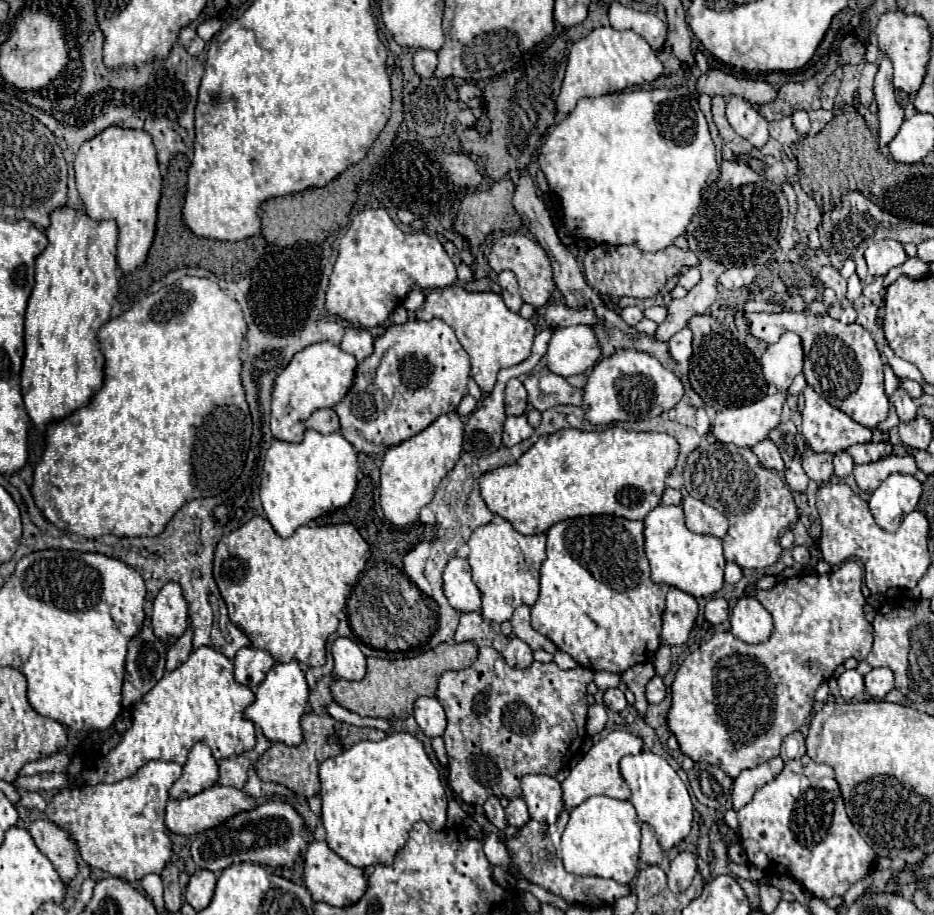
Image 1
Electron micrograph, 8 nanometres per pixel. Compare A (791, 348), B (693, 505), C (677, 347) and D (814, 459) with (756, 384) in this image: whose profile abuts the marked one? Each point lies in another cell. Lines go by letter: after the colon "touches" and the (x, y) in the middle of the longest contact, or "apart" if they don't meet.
A: touches (762, 373)
B: apart
C: touches (692, 342)
D: apart

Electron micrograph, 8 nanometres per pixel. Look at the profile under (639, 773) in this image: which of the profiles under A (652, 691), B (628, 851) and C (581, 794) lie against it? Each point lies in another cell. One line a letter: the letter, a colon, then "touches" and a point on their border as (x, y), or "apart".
A: apart
B: touches (635, 810)
C: touches (621, 774)

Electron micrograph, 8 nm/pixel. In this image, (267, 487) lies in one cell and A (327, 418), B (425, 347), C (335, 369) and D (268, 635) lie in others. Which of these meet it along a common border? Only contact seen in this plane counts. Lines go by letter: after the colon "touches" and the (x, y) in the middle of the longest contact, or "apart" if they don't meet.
A: touches (322, 433)
B: touches (348, 441)
C: touches (290, 441)
D: touches (278, 533)

